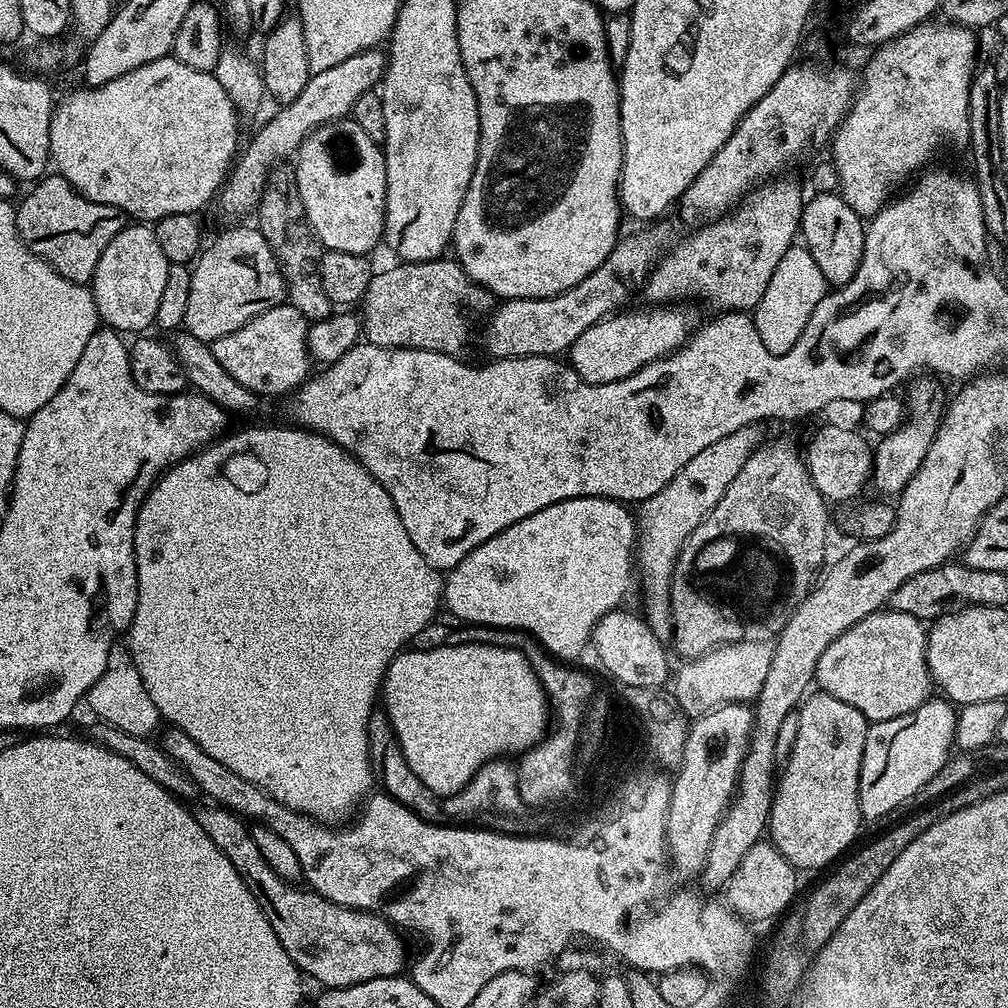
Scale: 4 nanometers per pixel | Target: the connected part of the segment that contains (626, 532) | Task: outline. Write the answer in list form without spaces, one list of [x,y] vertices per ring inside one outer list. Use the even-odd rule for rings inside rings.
[[[583,496],[546,506],[522,522],[482,542],[442,580],[442,604],[468,626],[528,632],[549,656],[572,662],[589,647],[592,631],[604,615],[619,609],[632,592],[634,553],[638,543],[638,520],[618,500]]]

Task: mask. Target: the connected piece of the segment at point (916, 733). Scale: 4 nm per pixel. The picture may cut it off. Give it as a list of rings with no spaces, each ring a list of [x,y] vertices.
[[[929,698],[910,714],[869,723],[862,754],[857,800],[865,821],[888,816],[920,791],[950,759],[956,739],[957,709],[947,699]]]

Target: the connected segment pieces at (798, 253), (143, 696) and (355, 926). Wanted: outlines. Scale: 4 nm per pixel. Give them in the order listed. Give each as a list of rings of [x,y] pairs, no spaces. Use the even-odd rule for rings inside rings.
[[[803,246],[788,248],[786,254],[782,254],[782,262],[774,266],[774,274],[770,274],[770,282],[766,282],[766,294],[762,294],[754,309],[756,329],[758,338],[762,338],[762,346],[777,354],[790,350],[790,346],[794,346],[794,342],[802,338],[802,330],[806,330],[806,322],[810,322],[810,314],[814,314],[814,306],[818,306],[818,302],[822,302],[822,298],[828,295],[829,291],[830,286],[822,270],[818,270],[818,262],[814,262],[807,248]]]
[[[120,642],[110,649],[104,674],[97,677],[94,687],[86,695],[86,704],[89,704],[101,723],[110,724],[136,737],[151,737],[154,734],[152,732],[162,722],[160,711],[154,706],[127,645]]]
[[[208,802],[205,805],[205,808],[195,809],[194,812],[198,826],[202,826],[202,830],[206,830],[210,842],[214,842],[214,846],[218,846],[218,850],[222,850],[222,854],[226,854],[226,858],[230,858],[230,866],[234,866],[234,870],[238,870],[242,882],[246,882],[250,894],[254,894],[258,906],[266,914],[280,943],[281,953],[287,959],[289,956],[297,964],[295,967],[305,977],[307,977],[306,975],[313,976],[318,983],[324,984],[320,986],[325,989],[349,988],[355,984],[370,982],[374,978],[399,976],[405,971],[404,940],[400,937],[403,935],[398,931],[396,925],[391,924],[382,916],[377,916],[374,912],[363,912],[357,908],[338,906],[307,887],[297,886],[295,883],[278,878],[278,874],[274,874],[274,870],[270,870],[270,862],[266,862],[266,858],[262,858],[258,846],[254,846],[252,828],[229,808],[221,808],[215,802]]]

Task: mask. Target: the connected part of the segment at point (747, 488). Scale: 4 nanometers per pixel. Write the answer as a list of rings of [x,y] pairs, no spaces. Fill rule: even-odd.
[[[782,442],[772,444],[769,447],[764,444],[752,452],[750,458],[743,464],[742,470],[738,472],[737,477],[726,488],[726,493],[718,500],[717,506],[714,506],[714,510],[707,518],[703,519],[688,535],[684,545],[688,547],[688,552],[692,552],[692,548],[700,548],[706,539],[712,539],[712,536],[721,533],[756,532],[756,534],[760,534],[760,530],[762,530],[762,534],[766,534],[774,540],[784,554],[792,559],[797,579],[813,579],[825,563],[826,534],[828,532],[826,507],[828,506],[824,497],[809,478],[808,467],[804,463],[801,453],[792,450],[790,445]]]

